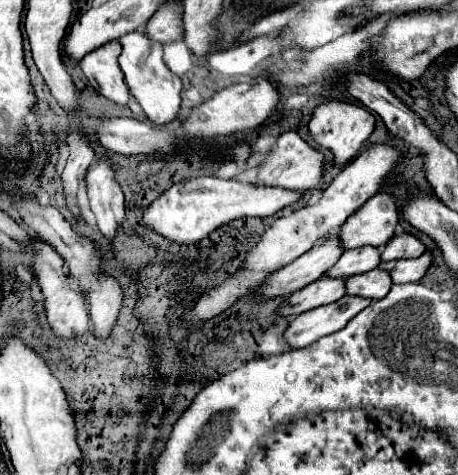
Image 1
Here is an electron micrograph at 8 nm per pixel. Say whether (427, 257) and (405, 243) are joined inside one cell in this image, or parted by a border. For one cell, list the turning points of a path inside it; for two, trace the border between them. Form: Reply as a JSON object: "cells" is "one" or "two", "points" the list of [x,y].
{"cells":"two","points":[[382,262],[394,261],[397,259],[404,258],[417,258],[419,257],[419,255],[422,255],[426,250]]}

